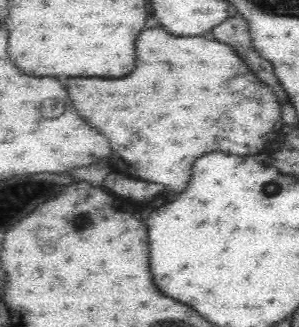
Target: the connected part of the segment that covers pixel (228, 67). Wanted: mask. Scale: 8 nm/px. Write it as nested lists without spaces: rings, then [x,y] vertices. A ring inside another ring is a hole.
[[[146,29],[146,31],[142,31],[140,35],[138,35],[138,39],[136,39],[136,69],[130,73],[130,75],[126,75],[126,77],[122,77],[122,79],[90,79],[90,77],[86,77],[86,79],[80,79],[80,77],[74,77],[74,79],[68,79],[68,83],[66,83],[66,91],[68,91],[68,95],[70,95],[70,99],[72,99],[72,103],[74,103],[74,107],[76,107],[76,111],[78,111],[78,115],[90,125],[90,127],[94,127],[94,129],[98,129],[108,141],[110,141],[110,147],[112,147],[112,151],[126,163],[126,169],[134,169],[134,173],[130,173],[132,177],[136,177],[136,179],[142,179],[142,181],[148,181],[148,183],[160,183],[160,185],[166,185],[166,187],[170,187],[172,191],[184,191],[186,189],[186,181],[190,179],[190,169],[192,169],[192,161],[196,161],[198,157],[202,157],[202,155],[206,155],[206,153],[214,153],[214,151],[222,151],[222,153],[228,153],[228,155],[250,155],[250,153],[256,153],[256,151],[260,151],[268,141],[274,141],[278,135],[280,135],[280,127],[282,127],[282,121],[276,121],[276,119],[280,119],[280,105],[236,105],[236,103],[262,103],[262,97],[264,97],[264,93],[262,93],[262,85],[258,83],[258,79],[240,63],[240,59],[234,55],[234,51],[230,51],[230,47],[226,47],[226,45],[222,45],[222,43],[218,43],[218,41],[208,41],[208,39],[204,39],[204,37],[209,37],[208,35],[200,37],[172,37],[170,33],[166,33],[166,31],[162,31],[162,29]]]

